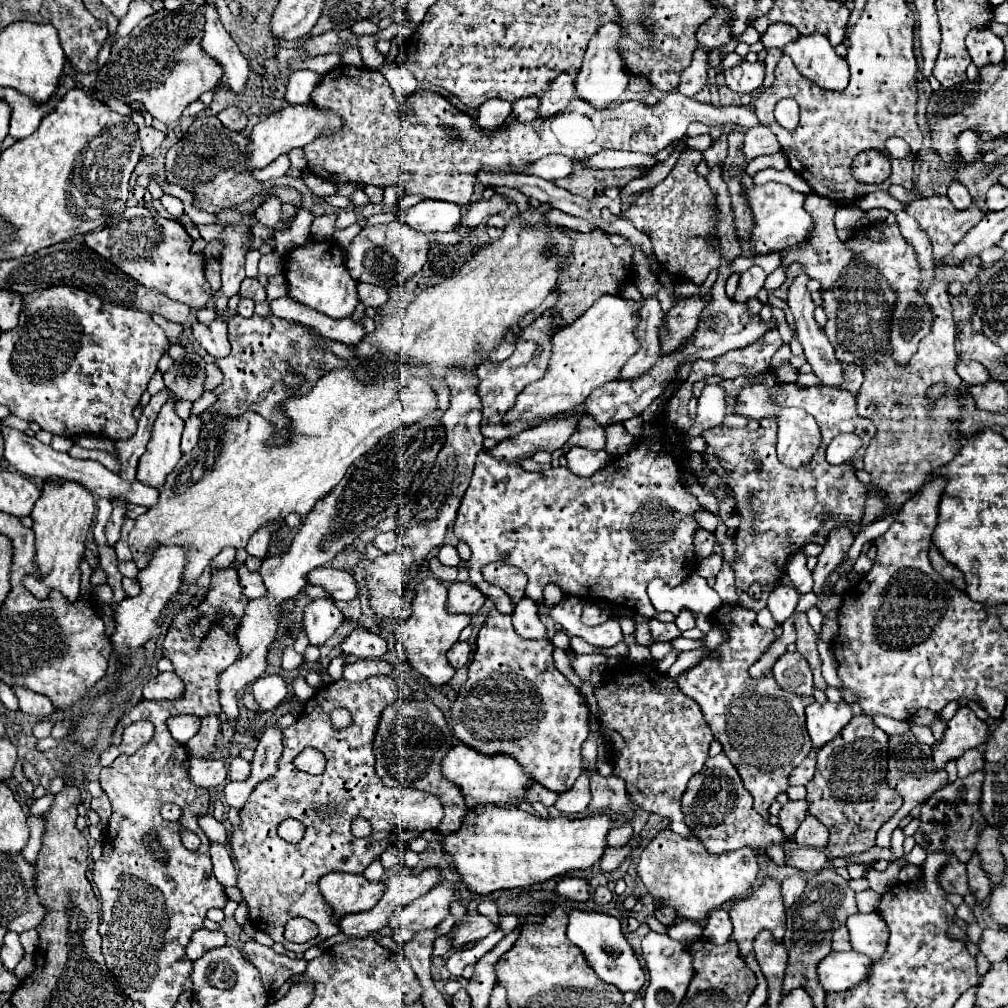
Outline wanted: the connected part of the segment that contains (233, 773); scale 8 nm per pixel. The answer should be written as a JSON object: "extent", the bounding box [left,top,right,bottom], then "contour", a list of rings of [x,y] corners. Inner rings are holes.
{"extent":[228,755,252,781],"contour":[[[238,755],[230,761],[228,777],[230,777],[230,781],[246,781],[250,777],[250,771],[252,771],[252,765]]]}

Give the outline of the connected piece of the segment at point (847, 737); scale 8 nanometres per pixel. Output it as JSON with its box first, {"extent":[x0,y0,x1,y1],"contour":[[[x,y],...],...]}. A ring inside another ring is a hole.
{"extent":[806,715,902,857],"contour":[[[858,715],[852,717],[850,725],[846,725],[846,729],[842,729],[842,733],[834,741],[830,741],[830,745],[818,749],[816,757],[818,757],[818,769],[812,781],[806,785],[808,789],[806,799],[810,801],[810,815],[814,815],[820,823],[824,823],[826,829],[830,831],[830,843],[828,843],[830,857],[846,857],[856,853],[858,849],[866,849],[870,845],[868,841],[902,805],[902,797],[886,781],[888,735],[880,727],[876,727],[872,717]]]}

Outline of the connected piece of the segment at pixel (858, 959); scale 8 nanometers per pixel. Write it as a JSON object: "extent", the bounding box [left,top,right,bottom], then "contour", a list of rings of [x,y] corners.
{"extent":[818,953,872,991],"contour":[[[830,953],[818,965],[818,977],[824,991],[848,991],[866,981],[870,975],[872,961],[860,953]]]}

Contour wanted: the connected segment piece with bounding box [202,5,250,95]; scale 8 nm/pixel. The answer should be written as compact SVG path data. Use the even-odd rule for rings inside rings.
M206 5L204 17L206 17L206 23L204 23L202 47L214 59L218 59L224 65L230 87L238 95L244 95L246 83L248 83L248 77L250 77L250 65L248 65L246 57L240 53L238 45L234 43L234 39L230 37L230 33L220 23L220 19L216 15L216 9L212 5Z

